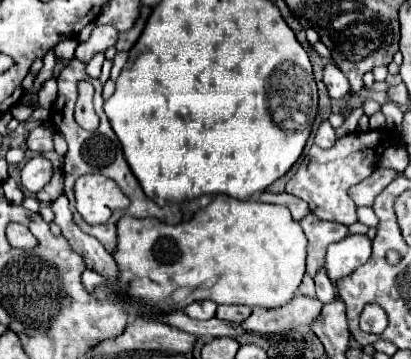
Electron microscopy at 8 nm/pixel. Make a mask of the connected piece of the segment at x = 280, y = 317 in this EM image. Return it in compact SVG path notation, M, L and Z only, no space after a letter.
M298 294L278 310L254 308L250 318L242 322L242 328L258 334L278 334L278 332L294 330L298 326L310 326L320 316L322 306L324 304L318 298L306 298Z

